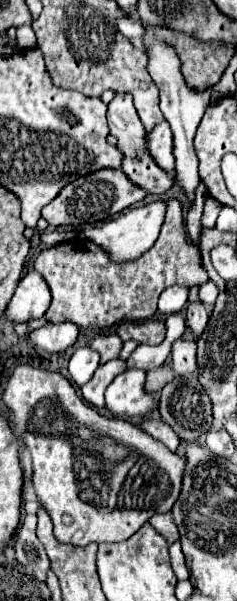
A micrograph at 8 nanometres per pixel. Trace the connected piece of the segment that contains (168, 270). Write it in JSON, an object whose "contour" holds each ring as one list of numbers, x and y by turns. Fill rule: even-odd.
{"contour":[[169,199,161,235,139,259,117,265,103,247,75,239,43,249,35,259,35,271,43,275,53,295,53,303,45,313,47,321,69,321,81,329,107,329,125,321,147,321,157,313,157,299,163,289,171,285,193,287,209,281,199,247,187,239,179,199]]}

